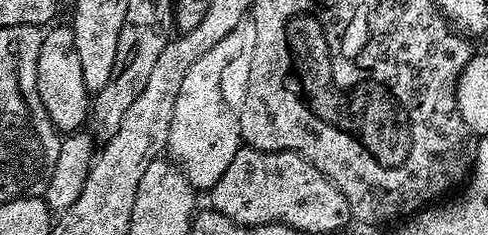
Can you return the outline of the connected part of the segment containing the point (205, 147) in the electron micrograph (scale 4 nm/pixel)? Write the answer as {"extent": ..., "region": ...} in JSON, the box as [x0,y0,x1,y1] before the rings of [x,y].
{"extent":[167,18,253,190],"region":[[[246,18],[242,24],[235,26],[227,38],[223,38],[207,50],[187,70],[183,86],[179,86],[179,98],[175,98],[175,114],[171,114],[171,130],[167,134],[167,156],[180,168],[183,175],[197,190],[208,190],[223,178],[223,170],[231,166],[231,158],[243,146],[241,138],[241,121],[235,108],[225,101],[221,93],[221,83],[225,80],[225,71],[232,60],[244,57],[253,43],[253,22]]]}

